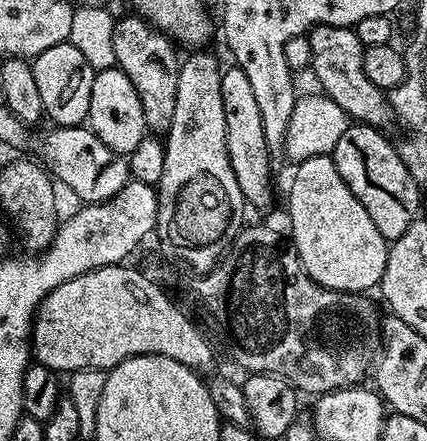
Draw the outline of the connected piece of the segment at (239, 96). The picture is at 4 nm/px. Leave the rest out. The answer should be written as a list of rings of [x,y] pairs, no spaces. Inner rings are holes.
[[[236,65],[226,66],[221,72],[221,92],[223,113],[227,117],[227,151],[231,157],[231,169],[235,169],[233,179],[239,181],[239,189],[250,208],[265,207],[273,199],[273,167],[269,164],[271,152],[267,143],[267,133],[263,131],[263,116],[259,113],[259,104],[255,101],[251,81],[247,81],[247,73],[243,73],[243,69]]]

